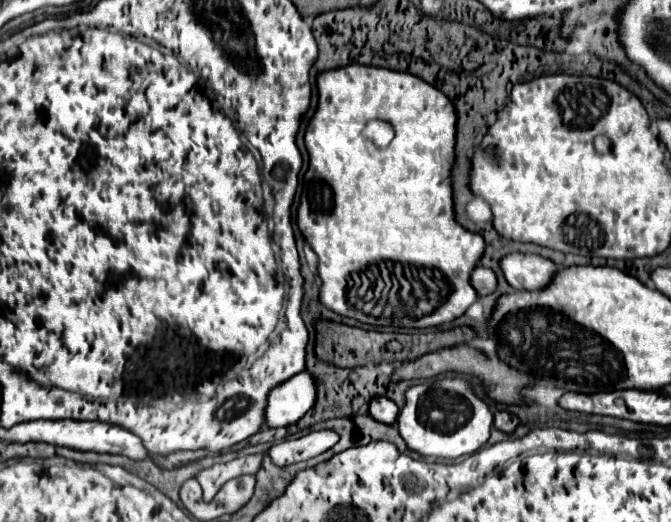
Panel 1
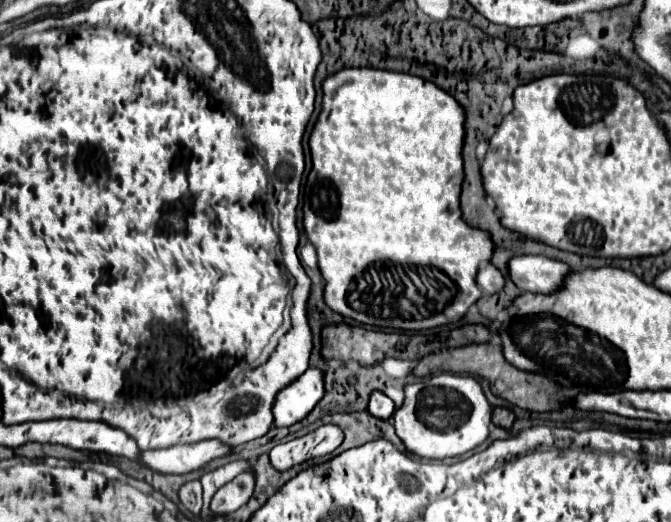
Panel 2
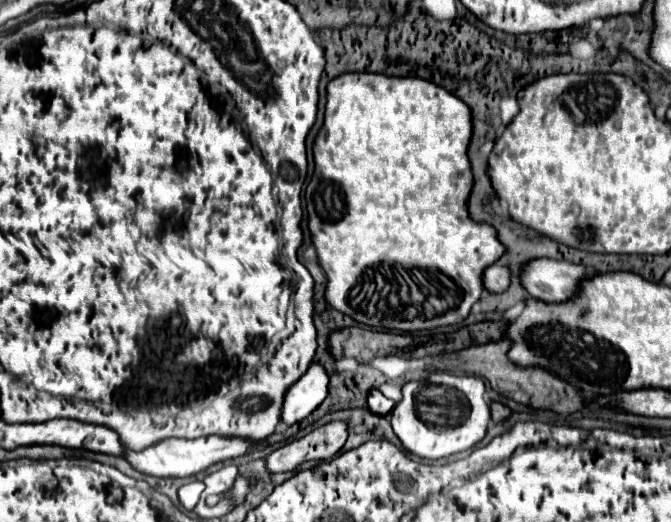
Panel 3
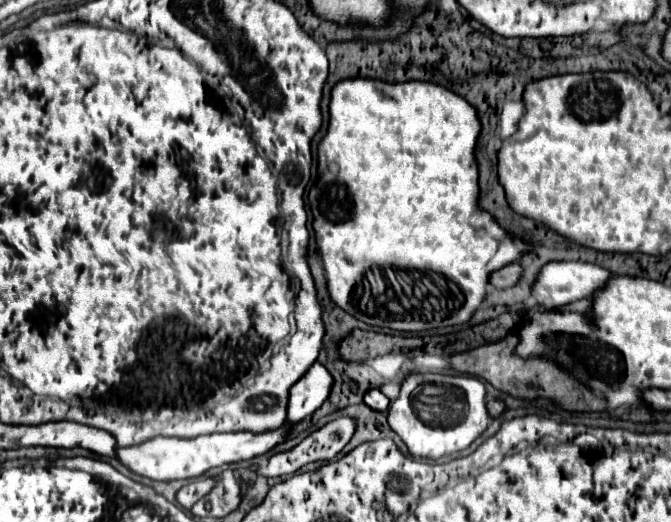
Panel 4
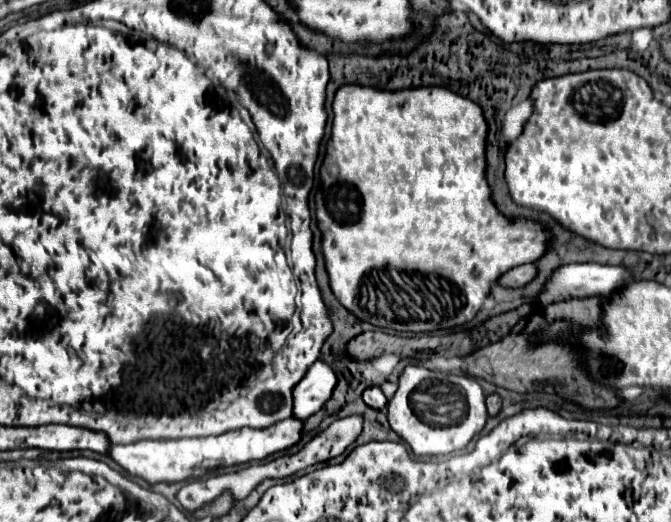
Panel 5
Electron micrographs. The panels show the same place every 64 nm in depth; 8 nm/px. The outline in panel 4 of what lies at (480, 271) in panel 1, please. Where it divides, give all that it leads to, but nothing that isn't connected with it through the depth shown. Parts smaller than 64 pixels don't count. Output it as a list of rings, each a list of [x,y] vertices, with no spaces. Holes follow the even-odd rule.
[[[510,264],[510,266],[504,266],[502,270],[494,272],[490,278],[490,284],[496,288],[510,288],[510,286],[516,286],[516,282],[520,278],[522,278],[522,266]]]

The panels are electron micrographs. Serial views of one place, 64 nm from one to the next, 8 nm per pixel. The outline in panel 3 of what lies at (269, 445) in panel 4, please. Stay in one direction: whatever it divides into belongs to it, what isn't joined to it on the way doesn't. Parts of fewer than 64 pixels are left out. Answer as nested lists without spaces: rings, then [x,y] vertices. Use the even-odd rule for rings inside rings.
[[[206,436],[196,440],[182,440],[182,438],[166,438],[158,444],[152,444],[152,448],[144,450],[124,450],[124,458],[130,462],[130,466],[146,476],[156,478],[188,478],[196,476],[210,466],[218,462],[226,462],[238,456],[244,456],[254,446],[254,440],[248,438],[228,438],[228,436]]]

